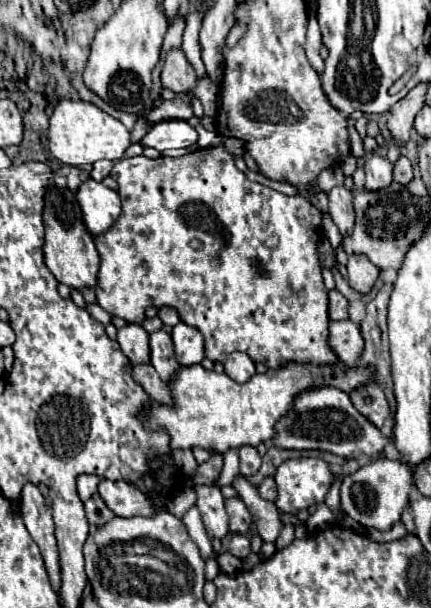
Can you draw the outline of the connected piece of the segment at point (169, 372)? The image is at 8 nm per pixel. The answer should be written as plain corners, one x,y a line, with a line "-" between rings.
154,331
150,335
150,363
162,377
162,381
172,381
180,363
174,353
172,337
166,331

